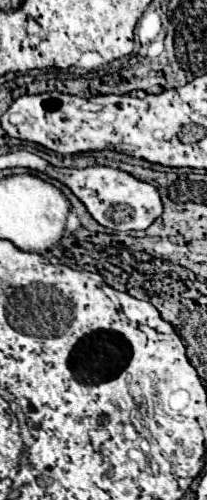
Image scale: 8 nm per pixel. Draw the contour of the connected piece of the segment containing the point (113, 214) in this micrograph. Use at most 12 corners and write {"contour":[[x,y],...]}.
{"contour":[[112,167],[56,179],[114,231],[148,229],[164,211],[152,183]]}

